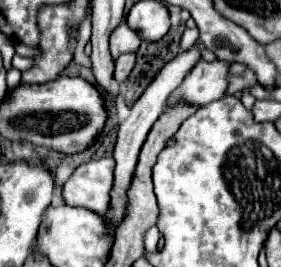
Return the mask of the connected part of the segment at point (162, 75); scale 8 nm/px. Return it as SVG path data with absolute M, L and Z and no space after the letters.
M197 46L185 50L185 52L179 52L173 60L169 60L161 70L159 74L153 78L153 82L147 86L147 90L141 94L141 98L131 106L131 114L125 122L121 122L119 126L119 134L117 134L117 144L115 144L115 200L111 202L111 212L107 212L107 220L113 224L113 228L117 228L125 216L125 204L127 204L127 184L131 184L131 176L135 172L135 160L139 156L139 150L151 130L151 126L157 122L157 118L161 116L161 112L165 110L165 104L167 104L167 98L171 96L171 92L185 80L185 76L193 70L193 66L201 60L201 52Z

